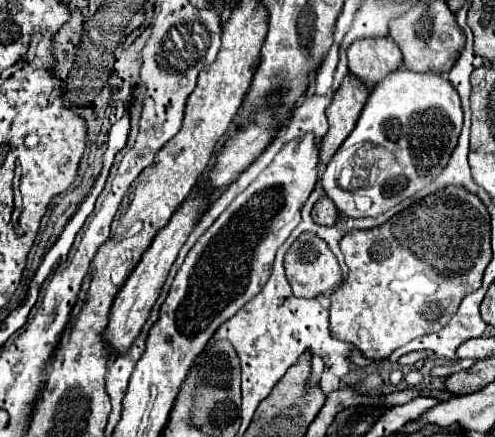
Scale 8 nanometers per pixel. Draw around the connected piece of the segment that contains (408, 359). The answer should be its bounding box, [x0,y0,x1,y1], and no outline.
[400,350,432,366]

